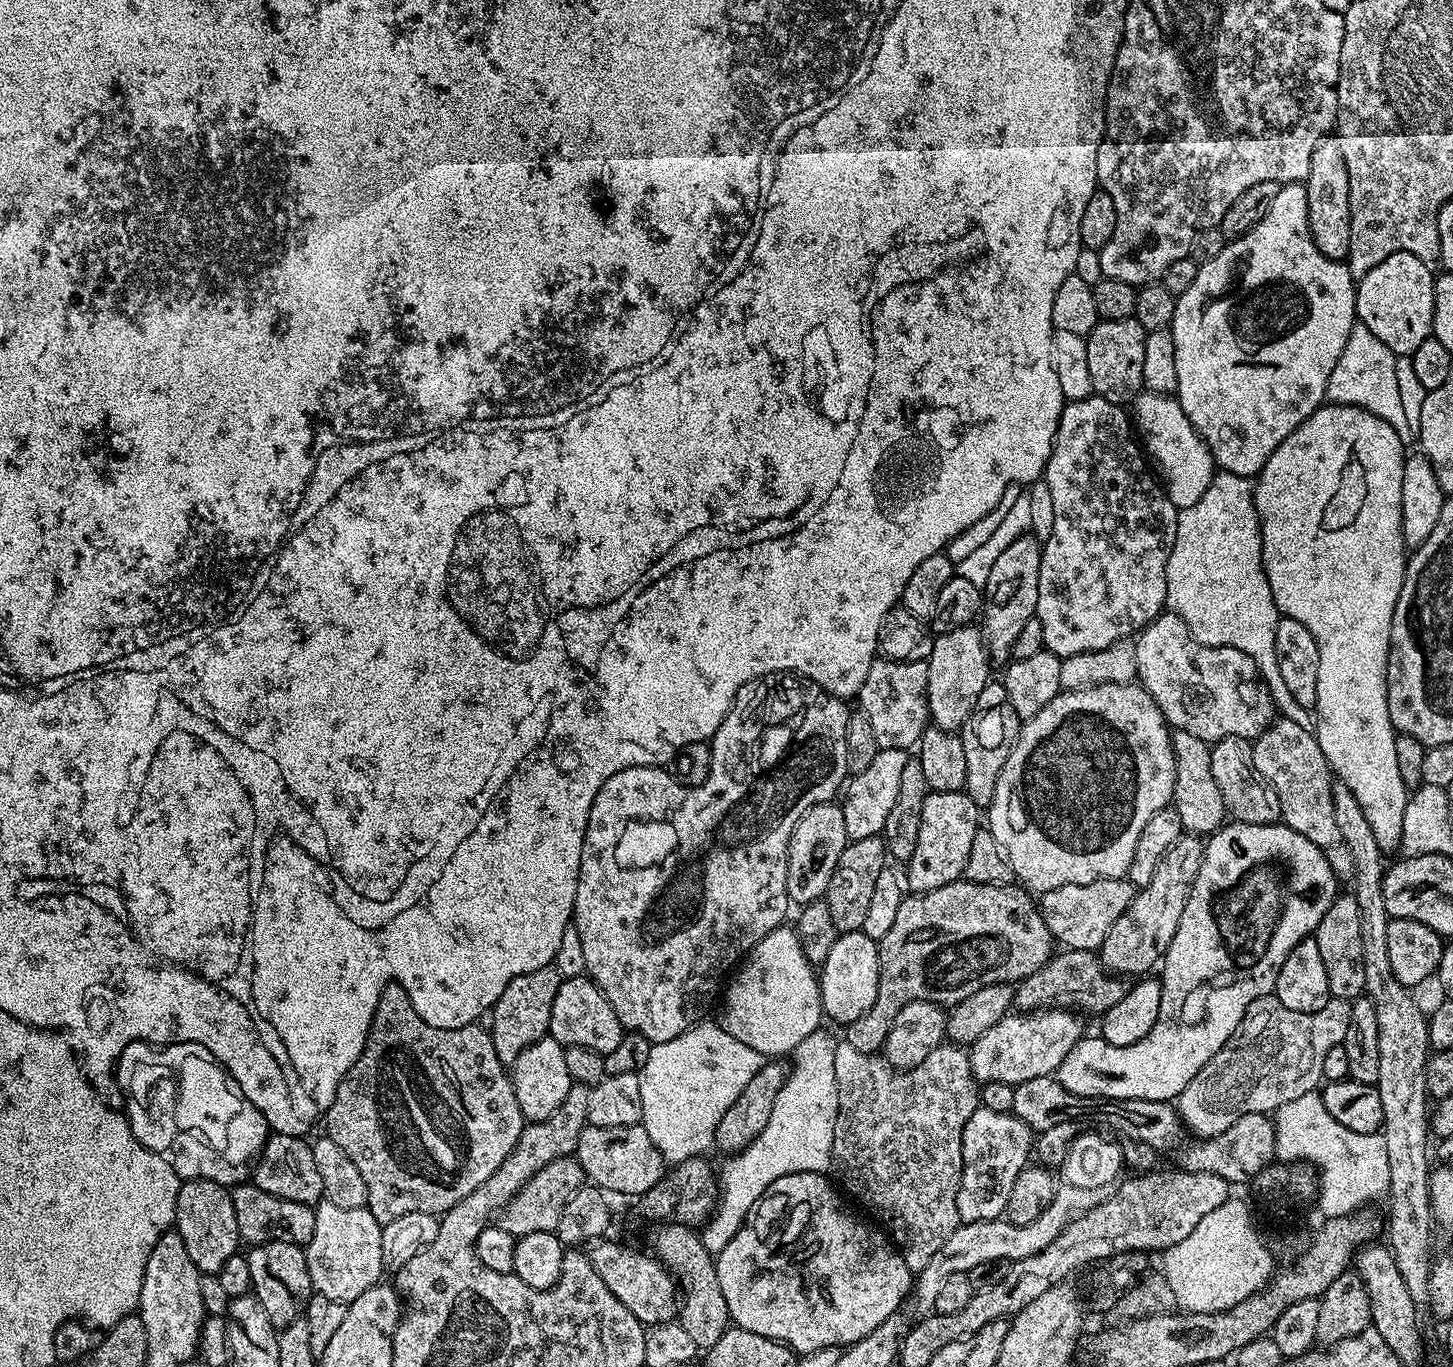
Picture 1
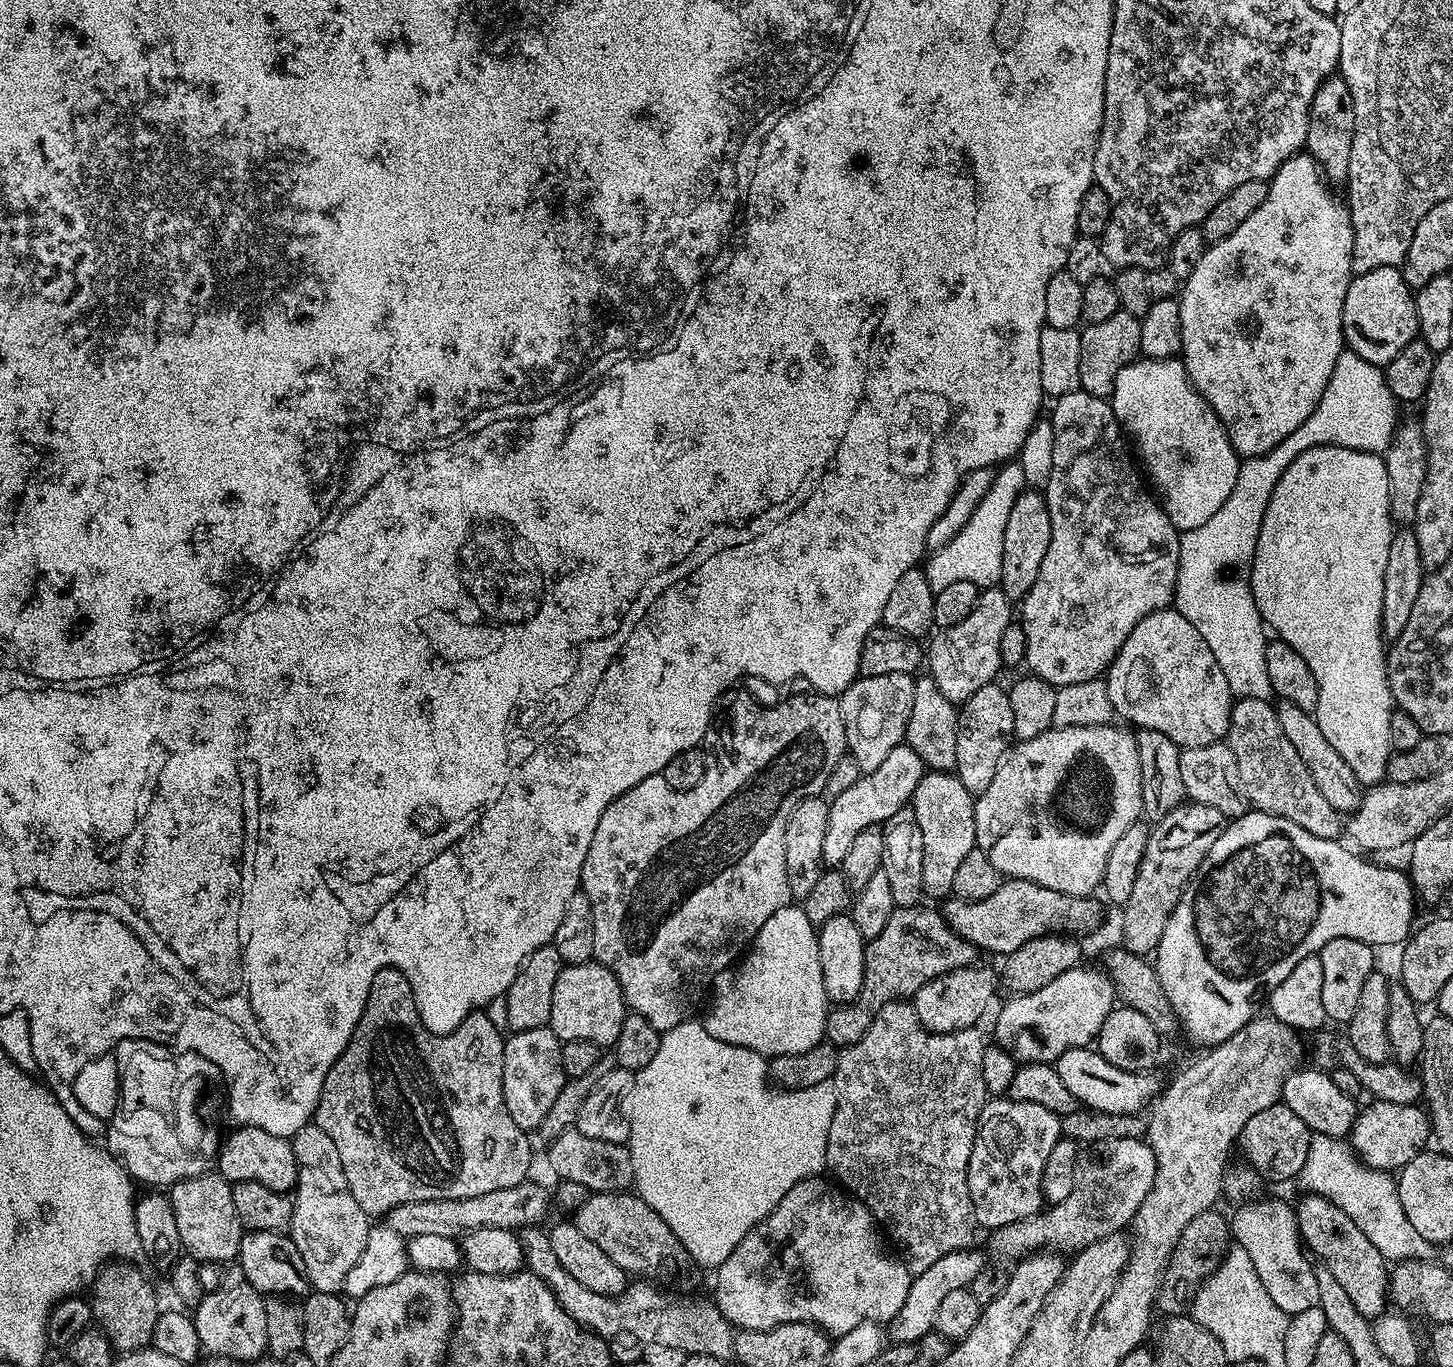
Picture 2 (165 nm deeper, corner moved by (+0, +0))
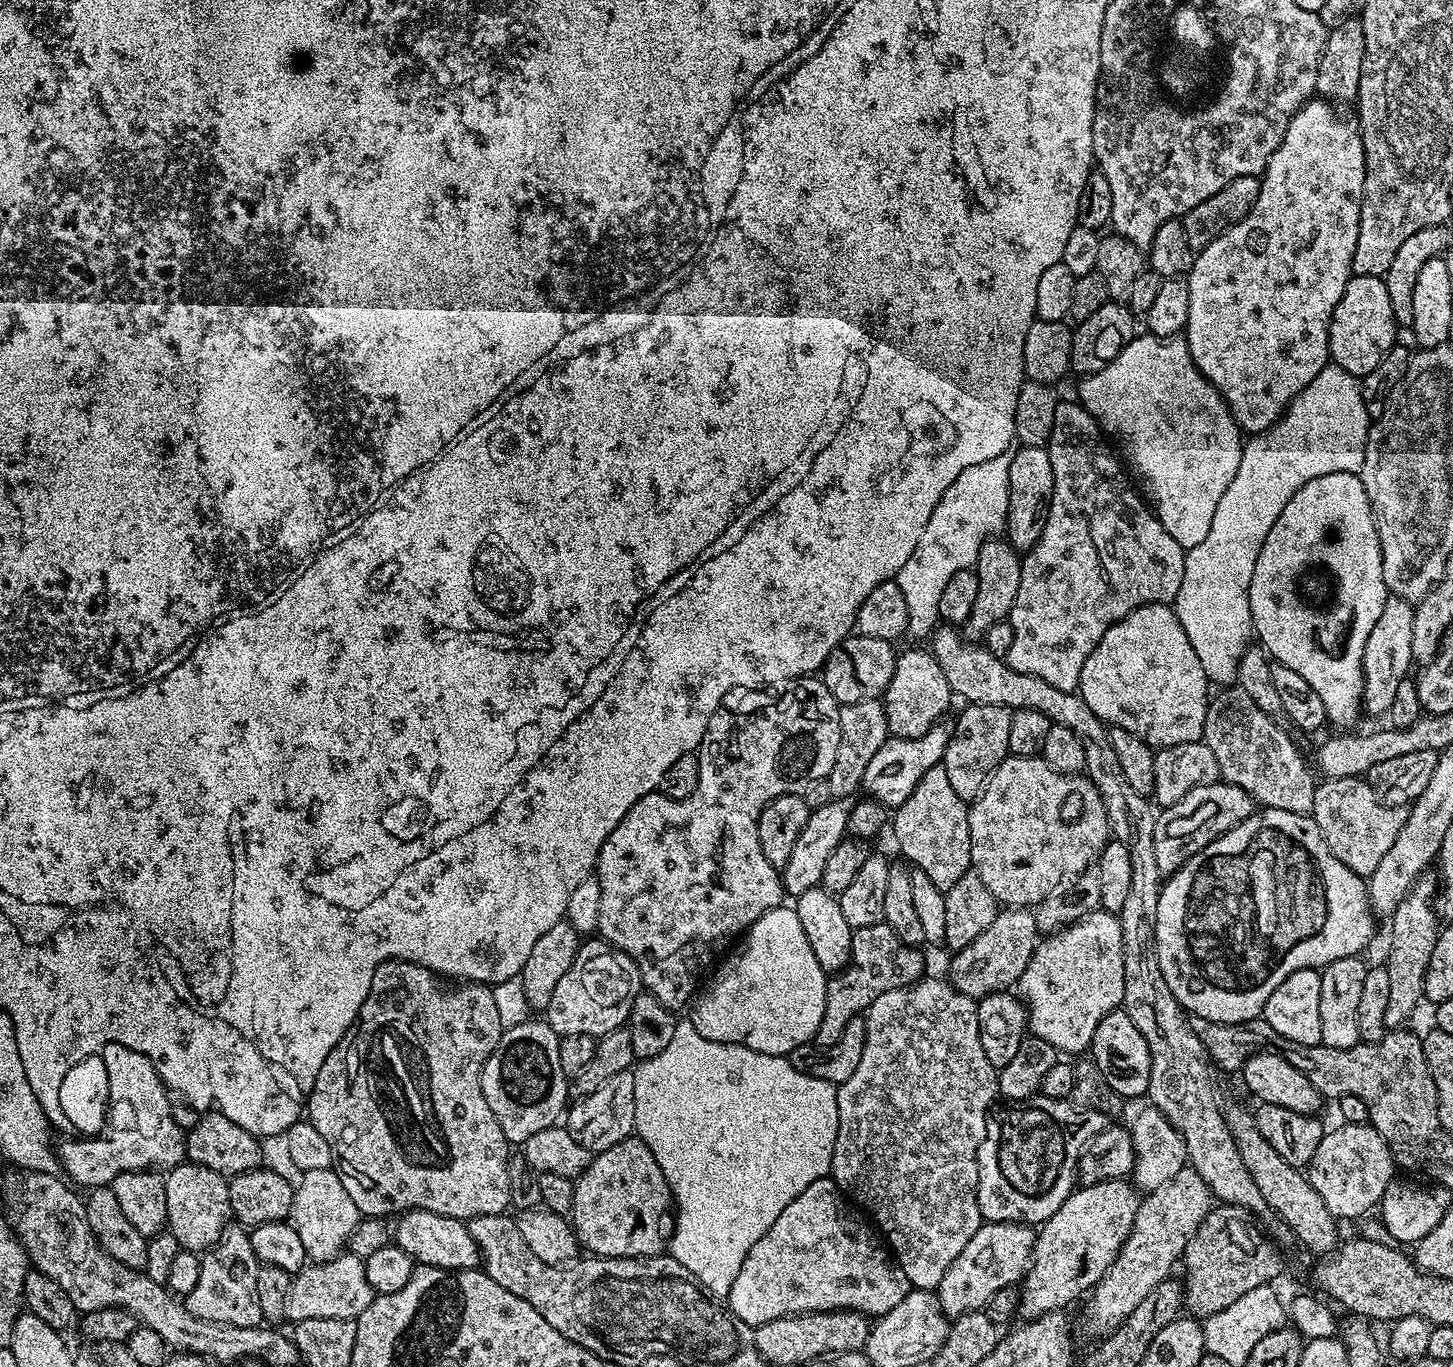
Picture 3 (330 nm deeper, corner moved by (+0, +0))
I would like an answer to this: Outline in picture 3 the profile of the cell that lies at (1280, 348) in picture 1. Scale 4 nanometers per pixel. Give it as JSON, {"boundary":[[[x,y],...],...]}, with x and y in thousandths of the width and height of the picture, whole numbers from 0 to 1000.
{"boundary":[[[904,72],[897,76],[891,83],[885,95],[885,101],[877,110],[873,119],[873,124],[869,127],[866,148],[849,165],[844,168],[840,173],[836,174],[823,184],[823,191],[816,203],[819,212],[819,233],[816,241],[818,255],[825,268],[825,271],[840,286],[845,299],[856,317],[869,317],[884,304],[889,292],[907,277],[908,271],[915,265],[914,259],[914,239],[918,230],[918,224],[926,212],[926,206],[930,203],[930,189],[935,177],[936,168],[936,151],[939,144],[939,108],[935,93],[925,85],[922,85],[920,80],[911,72]]]}

